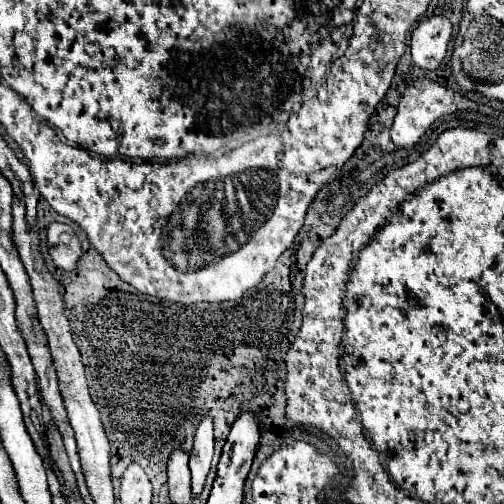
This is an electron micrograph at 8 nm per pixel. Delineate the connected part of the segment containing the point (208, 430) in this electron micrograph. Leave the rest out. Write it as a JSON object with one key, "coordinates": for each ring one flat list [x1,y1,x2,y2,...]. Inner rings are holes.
{"coordinates":[[205,414,197,426,193,450,189,452,193,496,197,496,203,490,207,472,211,466,211,458,213,458,213,418,209,414]]}

